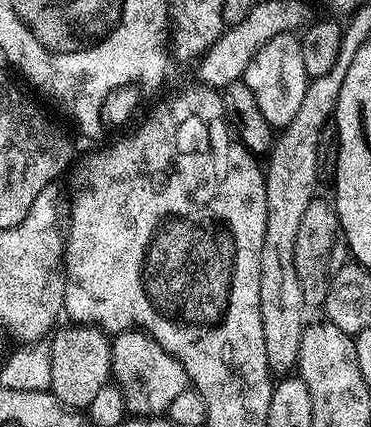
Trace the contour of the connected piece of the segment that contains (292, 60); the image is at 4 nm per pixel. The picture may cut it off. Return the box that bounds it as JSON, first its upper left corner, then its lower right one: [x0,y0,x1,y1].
[244,32,308,130]

